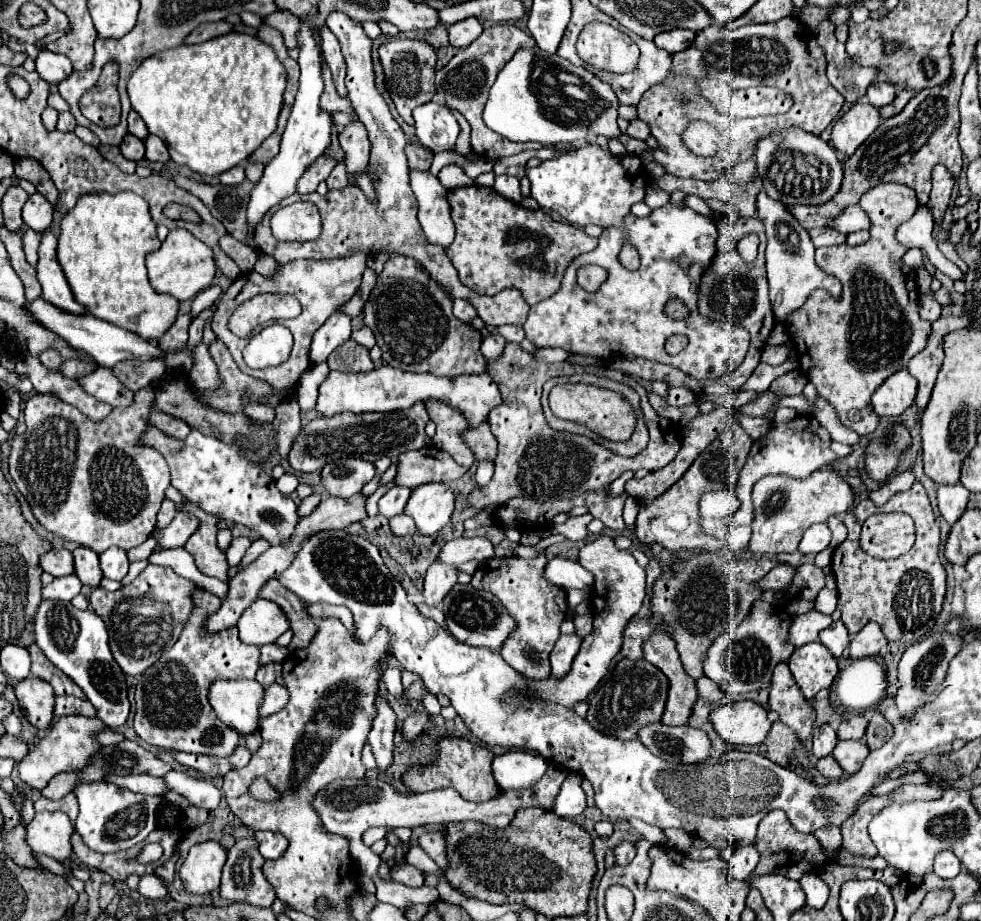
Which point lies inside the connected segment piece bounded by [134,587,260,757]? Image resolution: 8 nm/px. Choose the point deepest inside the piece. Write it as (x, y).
(172, 709)

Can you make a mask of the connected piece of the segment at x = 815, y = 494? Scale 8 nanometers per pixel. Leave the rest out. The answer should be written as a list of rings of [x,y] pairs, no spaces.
[[[822,467],[816,473],[812,473],[804,481],[792,481],[788,477],[762,477],[752,491],[752,503],[754,503],[754,521],[752,521],[752,539],[750,539],[750,551],[752,553],[790,553],[798,549],[800,537],[804,531],[814,523],[826,523],[830,515],[844,513],[852,505],[854,493],[844,477],[834,473],[830,467]]]

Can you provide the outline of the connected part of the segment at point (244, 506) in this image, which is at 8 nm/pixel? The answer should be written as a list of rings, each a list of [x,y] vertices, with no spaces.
[[[148,425],[144,441],[160,449],[172,471],[172,485],[184,497],[200,505],[204,511],[220,515],[230,523],[246,525],[270,545],[288,545],[300,521],[296,503],[282,495],[276,489],[274,479],[264,473],[264,467],[248,461],[244,451],[240,451],[236,445],[224,445],[214,437],[200,435],[196,429],[192,429],[184,441],[178,441],[166,437],[152,425]]]

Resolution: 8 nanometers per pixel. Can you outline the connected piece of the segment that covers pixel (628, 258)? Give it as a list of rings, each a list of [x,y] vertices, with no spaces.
[[[628,245],[620,252],[619,259],[620,262],[624,263],[631,271],[635,271],[636,267],[640,265],[640,257],[638,257],[636,249],[632,249],[632,247],[628,247]]]

